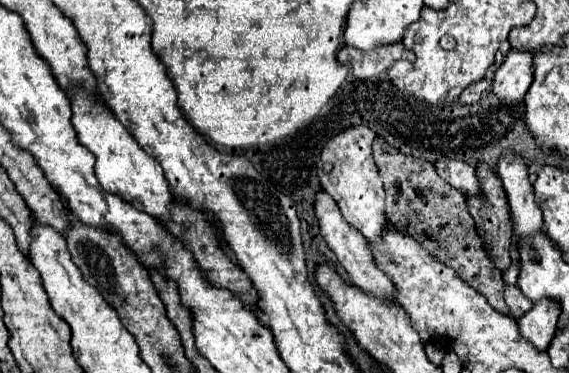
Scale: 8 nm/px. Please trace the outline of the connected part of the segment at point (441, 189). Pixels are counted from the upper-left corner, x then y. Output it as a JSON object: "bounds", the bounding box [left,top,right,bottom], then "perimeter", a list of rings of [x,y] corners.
{"bounds":[372,137,508,315],"perimeter":[[[376,137],[372,151],[380,177],[384,181],[386,215],[390,223],[404,235],[416,239],[438,261],[454,269],[462,281],[466,281],[480,295],[486,297],[490,307],[494,307],[498,313],[508,315],[508,307],[502,297],[502,273],[494,269],[492,261],[484,253],[484,245],[476,233],[474,219],[468,213],[466,197],[458,189],[450,187],[442,177],[438,177],[432,163],[418,157],[396,155],[396,149],[390,149],[390,145],[386,145],[386,141],[382,141],[380,137]]]}

